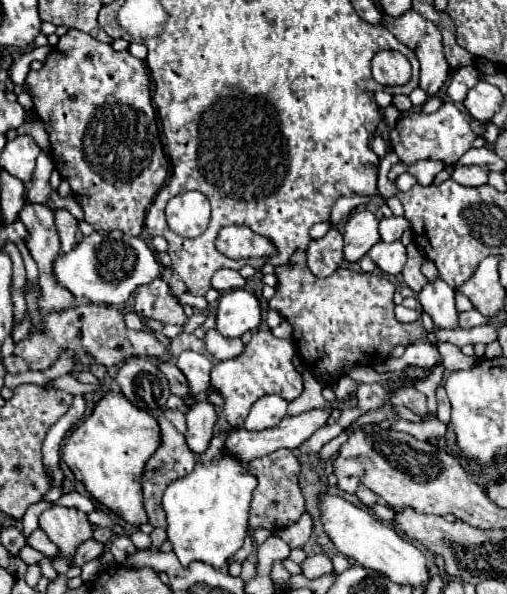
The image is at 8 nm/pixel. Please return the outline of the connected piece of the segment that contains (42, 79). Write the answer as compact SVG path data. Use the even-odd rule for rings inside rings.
M70 29L60 37L58 45L44 61L44 67L40 71L30 69L24 81L24 91L32 97L34 111L50 135L56 169L62 179L70 183L76 201L84 209L86 223L96 231L118 229L124 235L138 237L144 227L146 211L168 177L168 163L158 135L144 61L132 57L128 49L114 51L108 43L100 43L84 31Z

